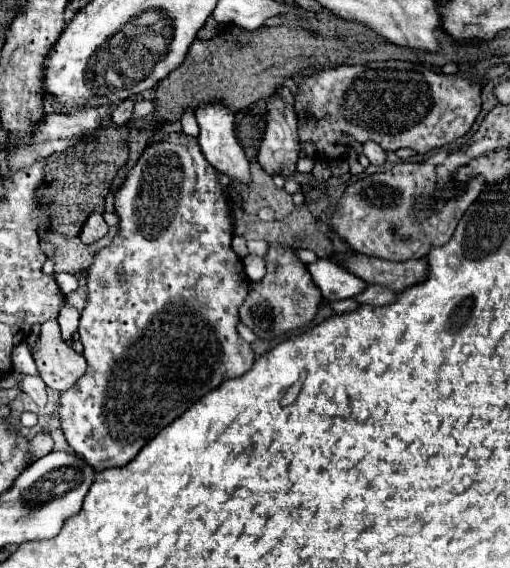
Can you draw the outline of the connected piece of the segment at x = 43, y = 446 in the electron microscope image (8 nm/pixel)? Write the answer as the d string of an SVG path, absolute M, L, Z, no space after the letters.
M43 432L43 434L37 434L31 442L29 442L29 456L31 456L31 462L49 454L53 450L53 440L51 440L51 434L49 432Z

